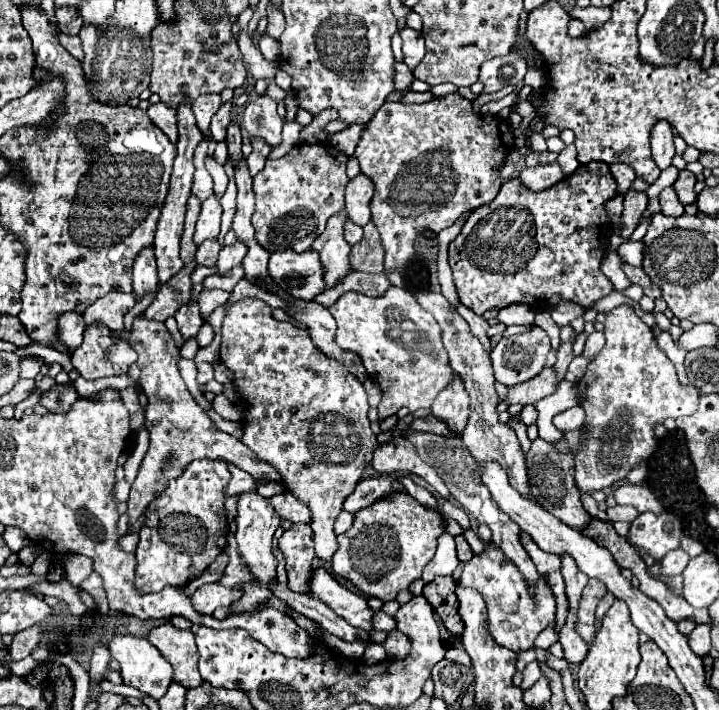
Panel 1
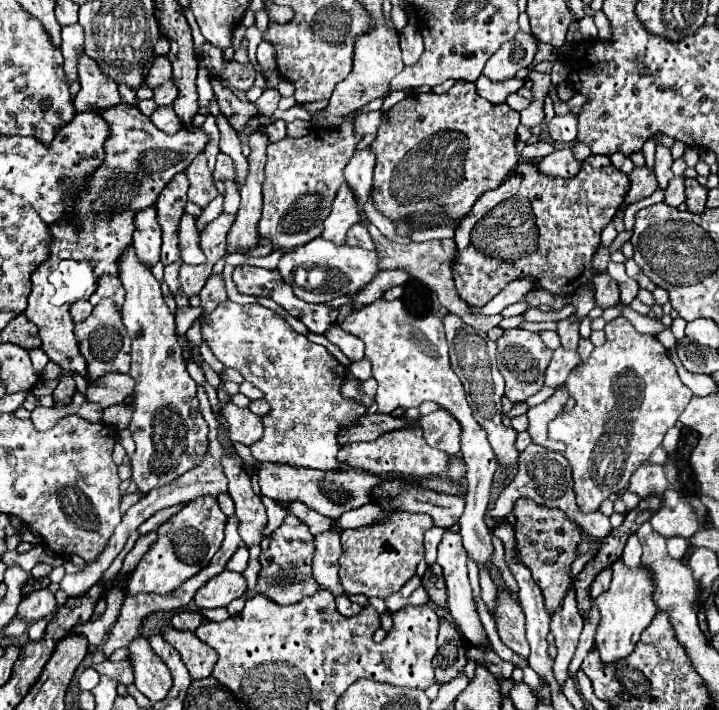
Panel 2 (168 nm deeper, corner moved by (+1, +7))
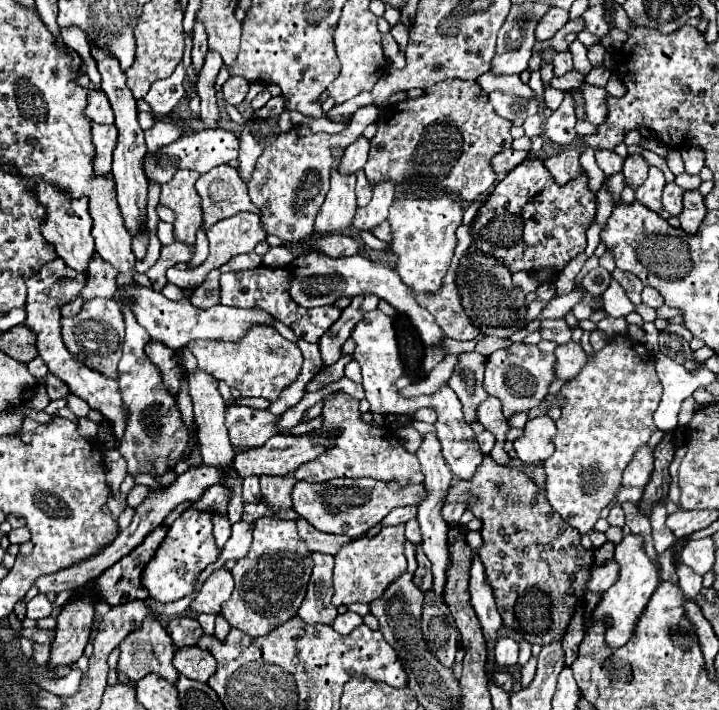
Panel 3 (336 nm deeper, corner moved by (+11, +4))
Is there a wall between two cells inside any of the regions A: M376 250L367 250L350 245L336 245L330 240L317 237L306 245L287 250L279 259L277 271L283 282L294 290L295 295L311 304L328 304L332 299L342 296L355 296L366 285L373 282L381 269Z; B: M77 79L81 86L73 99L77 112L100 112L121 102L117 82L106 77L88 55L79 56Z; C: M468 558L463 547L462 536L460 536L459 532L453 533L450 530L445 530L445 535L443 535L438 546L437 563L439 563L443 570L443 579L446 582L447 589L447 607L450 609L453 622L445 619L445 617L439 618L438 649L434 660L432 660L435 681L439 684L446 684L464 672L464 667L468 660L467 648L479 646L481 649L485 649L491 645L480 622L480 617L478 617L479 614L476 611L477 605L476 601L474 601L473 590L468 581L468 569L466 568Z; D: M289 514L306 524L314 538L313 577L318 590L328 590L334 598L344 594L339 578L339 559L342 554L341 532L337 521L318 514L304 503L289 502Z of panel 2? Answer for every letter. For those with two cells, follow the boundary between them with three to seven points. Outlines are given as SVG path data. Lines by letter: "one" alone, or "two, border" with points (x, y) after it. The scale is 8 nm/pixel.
A: one
B: one
C: two, border (454, 621), (462, 637), (470, 645)
D: two, border (340, 534), (331, 528), (315, 536)

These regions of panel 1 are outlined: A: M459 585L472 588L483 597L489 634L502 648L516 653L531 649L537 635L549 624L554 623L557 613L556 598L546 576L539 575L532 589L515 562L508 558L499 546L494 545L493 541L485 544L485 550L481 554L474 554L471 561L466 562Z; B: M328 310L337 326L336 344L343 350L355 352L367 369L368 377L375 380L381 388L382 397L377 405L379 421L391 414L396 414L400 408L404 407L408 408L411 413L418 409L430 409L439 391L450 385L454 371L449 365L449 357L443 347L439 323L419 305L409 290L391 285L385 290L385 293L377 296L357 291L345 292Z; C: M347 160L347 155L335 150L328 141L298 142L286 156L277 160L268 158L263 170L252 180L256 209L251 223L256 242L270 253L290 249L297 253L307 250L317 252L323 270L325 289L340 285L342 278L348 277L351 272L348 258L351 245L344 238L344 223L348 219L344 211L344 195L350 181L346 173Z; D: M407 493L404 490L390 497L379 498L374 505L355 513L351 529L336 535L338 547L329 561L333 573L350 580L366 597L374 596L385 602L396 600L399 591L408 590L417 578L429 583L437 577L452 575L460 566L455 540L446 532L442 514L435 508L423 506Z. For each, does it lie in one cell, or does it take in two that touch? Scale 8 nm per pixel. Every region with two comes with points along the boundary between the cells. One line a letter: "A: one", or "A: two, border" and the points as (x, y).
A: one
B: one
C: two, border (343, 211), (338, 211), (326, 222), (324, 229), (312, 242), (310, 249)
D: two, border (445, 532), (437, 539), (435, 551), (422, 569), (422, 577)

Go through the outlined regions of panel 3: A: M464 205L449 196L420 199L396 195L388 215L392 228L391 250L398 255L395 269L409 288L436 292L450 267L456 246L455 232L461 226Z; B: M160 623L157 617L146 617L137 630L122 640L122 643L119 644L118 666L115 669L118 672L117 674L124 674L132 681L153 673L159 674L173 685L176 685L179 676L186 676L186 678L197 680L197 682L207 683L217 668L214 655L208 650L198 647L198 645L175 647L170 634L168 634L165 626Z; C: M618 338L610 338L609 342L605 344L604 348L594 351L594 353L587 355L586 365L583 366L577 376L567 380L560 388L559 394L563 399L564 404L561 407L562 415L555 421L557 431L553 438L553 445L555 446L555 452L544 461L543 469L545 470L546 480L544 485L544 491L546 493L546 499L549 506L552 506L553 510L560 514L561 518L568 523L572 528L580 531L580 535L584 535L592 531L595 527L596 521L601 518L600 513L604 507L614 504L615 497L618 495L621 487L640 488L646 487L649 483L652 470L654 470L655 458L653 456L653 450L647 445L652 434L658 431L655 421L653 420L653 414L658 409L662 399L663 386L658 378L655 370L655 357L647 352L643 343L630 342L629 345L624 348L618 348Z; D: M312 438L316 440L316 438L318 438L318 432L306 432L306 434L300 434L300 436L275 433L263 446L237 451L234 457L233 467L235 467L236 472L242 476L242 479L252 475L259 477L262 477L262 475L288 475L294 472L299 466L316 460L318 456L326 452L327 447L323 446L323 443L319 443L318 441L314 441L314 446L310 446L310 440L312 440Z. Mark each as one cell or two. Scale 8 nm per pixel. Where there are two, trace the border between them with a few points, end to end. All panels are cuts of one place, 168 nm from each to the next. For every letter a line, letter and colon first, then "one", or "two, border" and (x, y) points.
A: one
B: two, border (175, 647), (171, 663), (181, 675)
C: two, border (646, 445), (643, 445), (632, 456), (623, 470), (620, 478), (621, 486)
D: one

